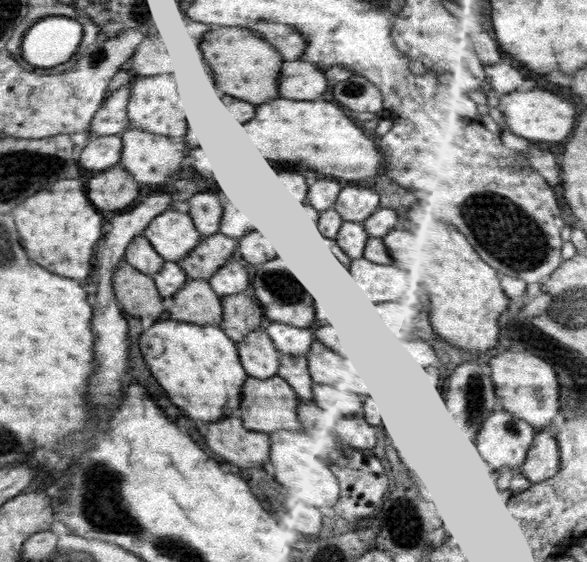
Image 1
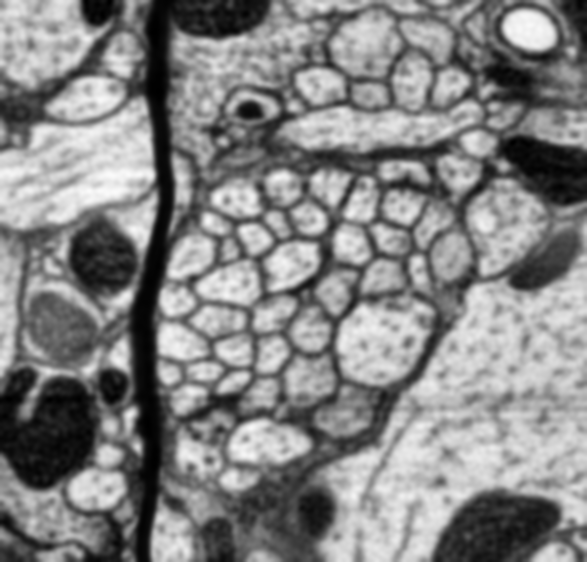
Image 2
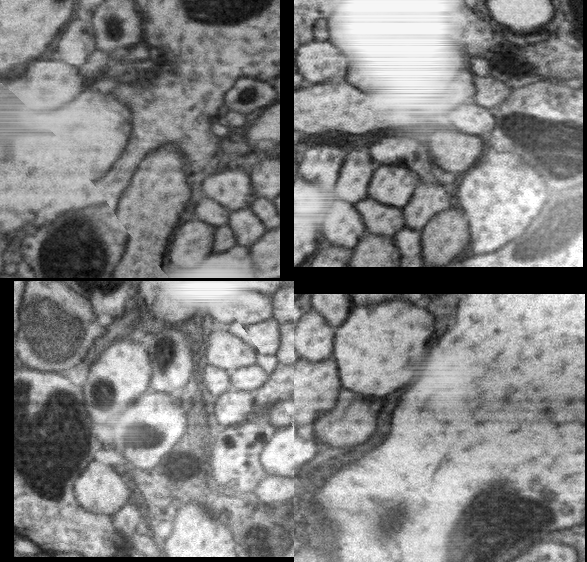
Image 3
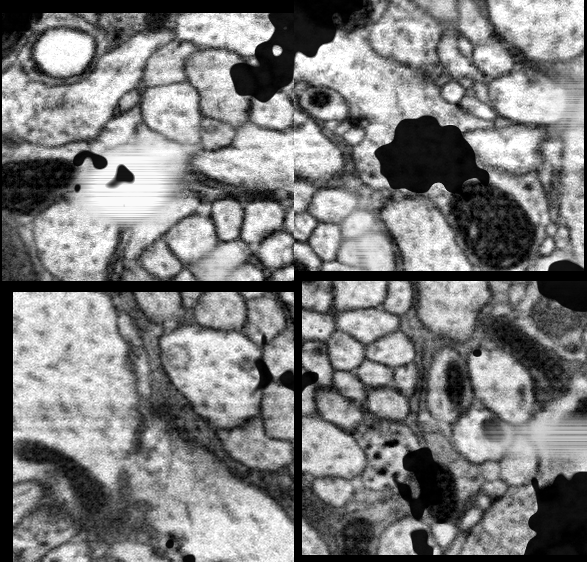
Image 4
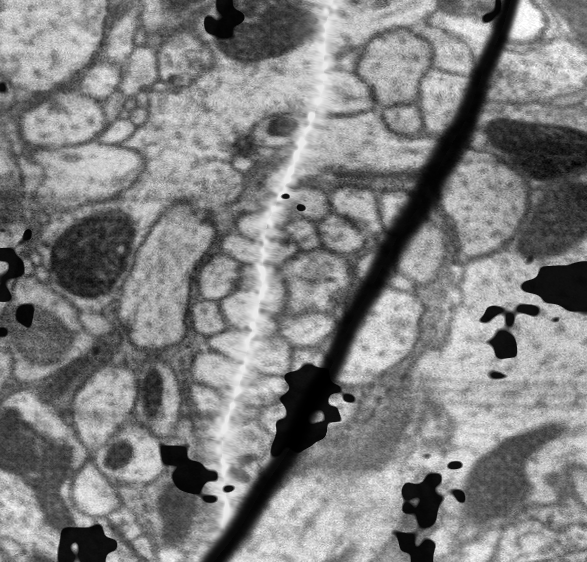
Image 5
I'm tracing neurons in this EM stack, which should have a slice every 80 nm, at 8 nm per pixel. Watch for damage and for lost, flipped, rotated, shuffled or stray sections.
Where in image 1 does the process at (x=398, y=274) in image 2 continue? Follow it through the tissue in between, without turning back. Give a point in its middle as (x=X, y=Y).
(x=197, y=303)

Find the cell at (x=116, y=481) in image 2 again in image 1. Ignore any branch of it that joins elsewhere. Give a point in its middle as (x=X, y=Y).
(x=541, y=461)

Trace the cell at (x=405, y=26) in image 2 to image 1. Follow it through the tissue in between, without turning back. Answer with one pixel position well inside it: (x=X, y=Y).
(x=157, y=55)

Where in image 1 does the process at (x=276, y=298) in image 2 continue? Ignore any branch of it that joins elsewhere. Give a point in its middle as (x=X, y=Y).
(x=288, y=340)

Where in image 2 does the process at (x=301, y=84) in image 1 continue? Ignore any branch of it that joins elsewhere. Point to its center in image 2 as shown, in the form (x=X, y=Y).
(x=320, y=85)

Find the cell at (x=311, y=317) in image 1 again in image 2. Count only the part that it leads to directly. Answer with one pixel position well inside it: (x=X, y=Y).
(x=291, y=264)

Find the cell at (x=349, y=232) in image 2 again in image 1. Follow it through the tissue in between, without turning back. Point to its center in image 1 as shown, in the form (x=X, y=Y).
(x=232, y=279)

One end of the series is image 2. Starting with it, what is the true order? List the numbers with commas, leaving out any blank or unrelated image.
2, 3, 5, 4, 1

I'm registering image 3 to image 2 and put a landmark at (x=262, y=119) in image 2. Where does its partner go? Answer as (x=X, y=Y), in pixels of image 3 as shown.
(x=260, y=105)

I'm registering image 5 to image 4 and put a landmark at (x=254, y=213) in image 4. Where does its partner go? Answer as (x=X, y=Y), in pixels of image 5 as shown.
(x=363, y=204)

